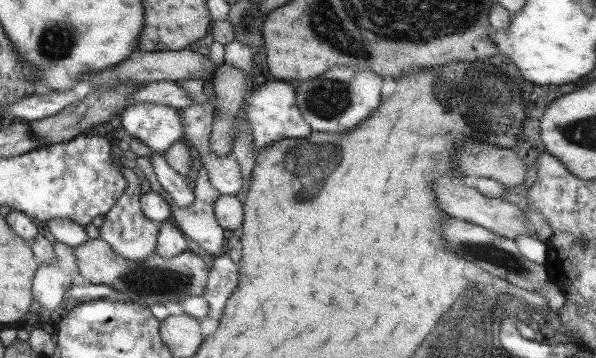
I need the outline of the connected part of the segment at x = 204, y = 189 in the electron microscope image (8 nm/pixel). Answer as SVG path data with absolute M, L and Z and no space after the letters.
M137 156L133 163L136 165L139 170L143 173L144 178L149 182L149 187L151 191L158 193L164 201L169 205L170 214L173 216L176 221L175 226L177 226L183 234L186 234L190 240L193 240L205 250L212 258L220 255L220 248L226 239L227 232L217 223L213 213L213 202L216 200L216 197L219 195L216 192L216 189L211 185L209 178L207 177L207 172L204 168L201 168L196 172L196 181L194 182L194 200L190 203L185 209L178 208L171 196L165 192L165 190L160 186L159 182L156 180L156 175L148 162L147 156Z

